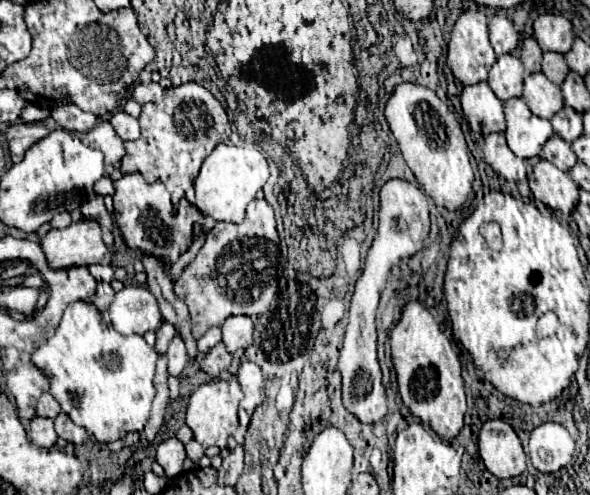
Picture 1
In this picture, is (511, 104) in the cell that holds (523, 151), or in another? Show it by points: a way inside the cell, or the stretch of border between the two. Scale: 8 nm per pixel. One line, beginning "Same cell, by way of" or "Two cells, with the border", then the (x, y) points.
Same cell, by way of (517, 145)

